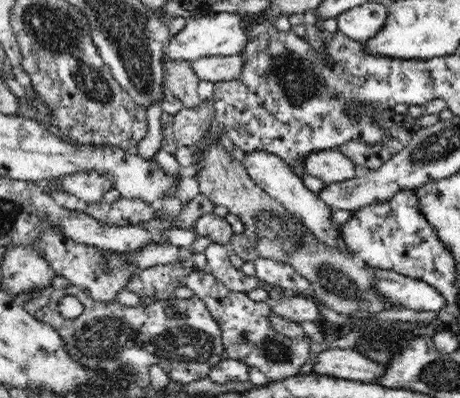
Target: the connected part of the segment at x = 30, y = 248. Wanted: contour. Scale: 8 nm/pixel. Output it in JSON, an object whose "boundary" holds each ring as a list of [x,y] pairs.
{"boundary":[[[33,245],[6,247],[1,269],[2,286],[12,295],[28,291],[42,292],[56,276],[46,257]]]}

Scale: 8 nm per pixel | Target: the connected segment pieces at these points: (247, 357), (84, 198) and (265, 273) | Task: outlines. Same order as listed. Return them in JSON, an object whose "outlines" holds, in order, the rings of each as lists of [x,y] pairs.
{"outlines":[[[[192,270],[190,274],[187,274],[180,280],[179,286],[187,286],[190,288],[194,292],[193,296],[205,302],[207,309],[217,319],[217,323],[222,331],[221,339],[224,343],[225,351],[228,353],[228,358],[242,361],[249,368],[257,368],[269,380],[286,379],[290,376],[298,375],[300,368],[306,364],[306,361],[309,362],[310,344],[312,344],[313,340],[309,337],[294,340],[293,338],[284,336],[284,334],[272,327],[272,323],[270,323],[270,312],[272,311],[271,302],[252,301],[247,293],[230,290],[220,279],[217,279],[207,270]]],[[[94,171],[63,176],[59,179],[59,186],[74,194],[82,205],[102,201],[106,192],[113,188],[107,175],[100,175]]],[[[258,257],[254,262],[256,277],[263,282],[290,290],[294,295],[305,295],[311,289],[310,281],[306,280],[294,267],[284,262]]]]}

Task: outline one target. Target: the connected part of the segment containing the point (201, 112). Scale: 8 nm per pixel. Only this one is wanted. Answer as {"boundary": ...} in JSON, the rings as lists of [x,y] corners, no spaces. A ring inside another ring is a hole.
{"boundary":[[[202,101],[194,108],[183,107],[173,115],[173,128],[178,144],[194,147],[209,130],[215,115],[213,101]]]}

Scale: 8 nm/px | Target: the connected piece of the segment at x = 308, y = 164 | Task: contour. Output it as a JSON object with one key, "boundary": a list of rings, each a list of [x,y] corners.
{"boundary":[[[337,149],[311,152],[304,159],[304,169],[324,183],[339,183],[359,175],[360,168]]]}

